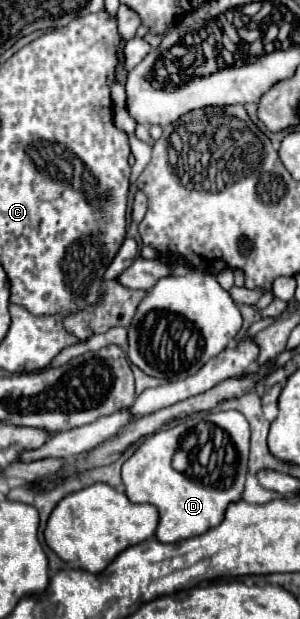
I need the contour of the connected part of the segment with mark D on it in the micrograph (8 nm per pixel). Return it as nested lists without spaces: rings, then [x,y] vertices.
[[[183,421],[171,429],[159,429],[157,433],[149,435],[123,465],[121,475],[123,475],[125,495],[133,503],[151,503],[159,509],[161,521],[157,527],[157,539],[161,543],[183,541],[219,525],[225,517],[225,509],[231,503],[237,503],[243,493],[243,483],[247,475],[247,453],[249,453],[247,445],[243,447],[243,453],[237,457],[237,461],[227,461],[227,449],[225,449],[225,463],[231,463],[231,465],[225,465],[221,473],[217,471],[217,475],[209,475],[207,485],[171,467],[173,455],[181,447],[179,445],[181,437],[191,429],[193,429],[193,423],[189,421]]]

